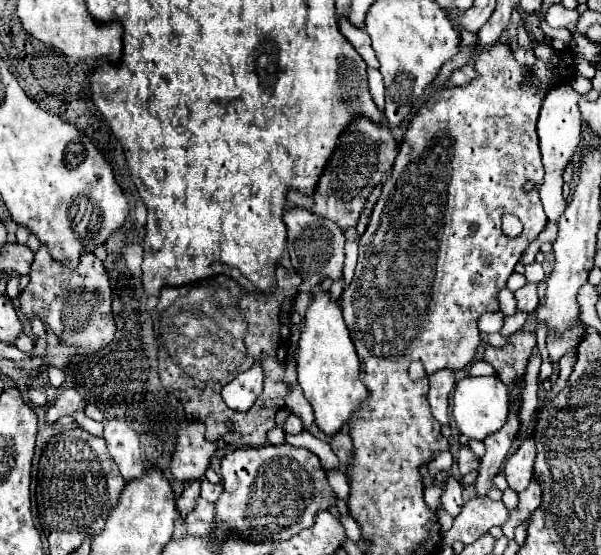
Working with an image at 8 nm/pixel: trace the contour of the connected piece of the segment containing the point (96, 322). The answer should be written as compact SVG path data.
M46 246L34 254L30 284L20 294L20 312L26 320L40 318L46 328L50 328L58 340L66 344L76 344L80 348L92 348L94 352L102 350L114 340L116 322L110 312L112 286L106 268L94 254L84 254L78 268L72 272L52 260Z

